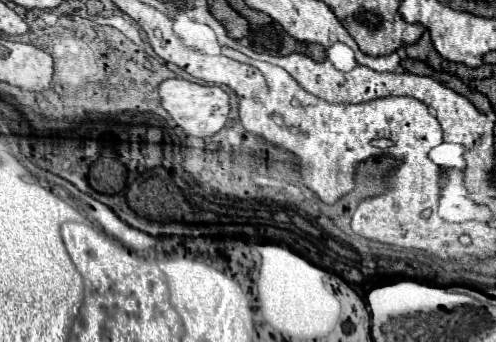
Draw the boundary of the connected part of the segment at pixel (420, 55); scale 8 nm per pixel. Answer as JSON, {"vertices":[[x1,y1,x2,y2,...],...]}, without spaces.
{"vertices":[[424,32,422,38,420,38,416,44,406,46,406,54,408,54,410,58,414,58,414,60,426,62,426,64,432,66,434,70,440,70,440,58,442,58,442,56,434,50,434,44,432,44,428,32]]}

